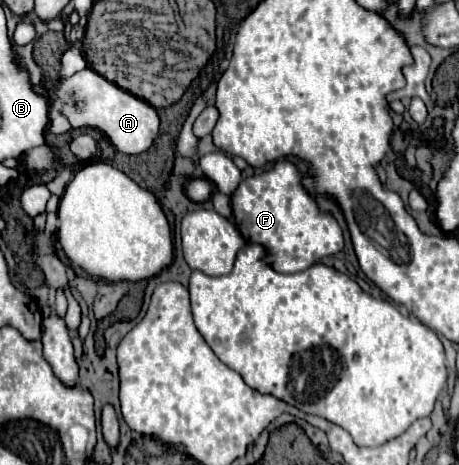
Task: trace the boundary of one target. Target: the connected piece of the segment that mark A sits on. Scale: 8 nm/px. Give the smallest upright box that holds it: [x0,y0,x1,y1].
[47,67,159,153]

